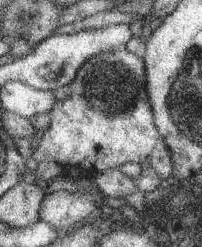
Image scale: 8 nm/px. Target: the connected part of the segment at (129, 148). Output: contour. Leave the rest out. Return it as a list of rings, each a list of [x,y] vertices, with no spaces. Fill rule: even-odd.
[[[125,48],[106,51],[89,58],[77,70],[76,78],[70,82],[69,96],[65,100],[56,100],[55,106],[48,112],[51,124],[33,152],[33,160],[37,163],[57,163],[63,168],[78,167],[84,174],[90,173],[92,176],[105,170],[118,169],[125,163],[135,163],[153,170],[153,174],[157,174],[165,184],[171,182],[171,152],[155,126],[155,116],[149,106],[145,82],[144,60]]]

